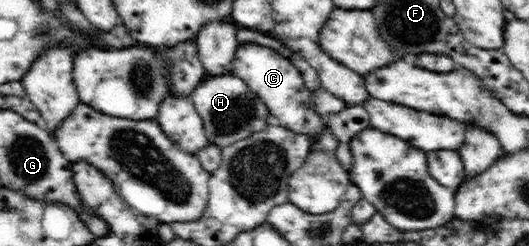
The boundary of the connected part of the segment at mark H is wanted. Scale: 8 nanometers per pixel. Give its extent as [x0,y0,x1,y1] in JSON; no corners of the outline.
[190,73,269,148]

